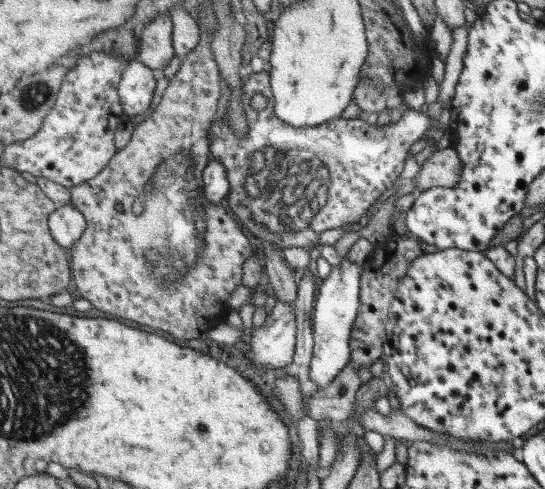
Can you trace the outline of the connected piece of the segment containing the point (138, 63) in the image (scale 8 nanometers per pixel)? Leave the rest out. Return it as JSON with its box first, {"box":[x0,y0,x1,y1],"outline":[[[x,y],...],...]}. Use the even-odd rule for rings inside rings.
{"box":[118,57,158,118],"outline":[[[138,57],[124,63],[125,70],[118,90],[125,112],[130,118],[135,114],[147,114],[157,88],[158,72]]]}

